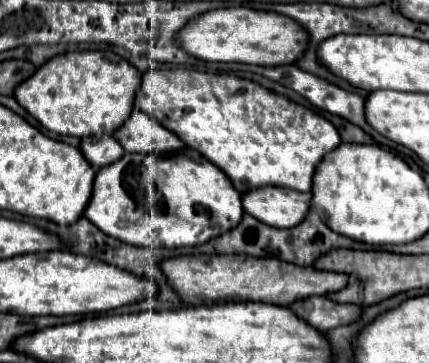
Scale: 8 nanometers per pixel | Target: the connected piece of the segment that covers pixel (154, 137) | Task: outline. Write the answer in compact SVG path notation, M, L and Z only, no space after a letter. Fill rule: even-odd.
M134 110L128 120L112 132L112 136L120 142L124 152L164 154L184 148L182 140L174 132L168 132L156 118L140 110Z

